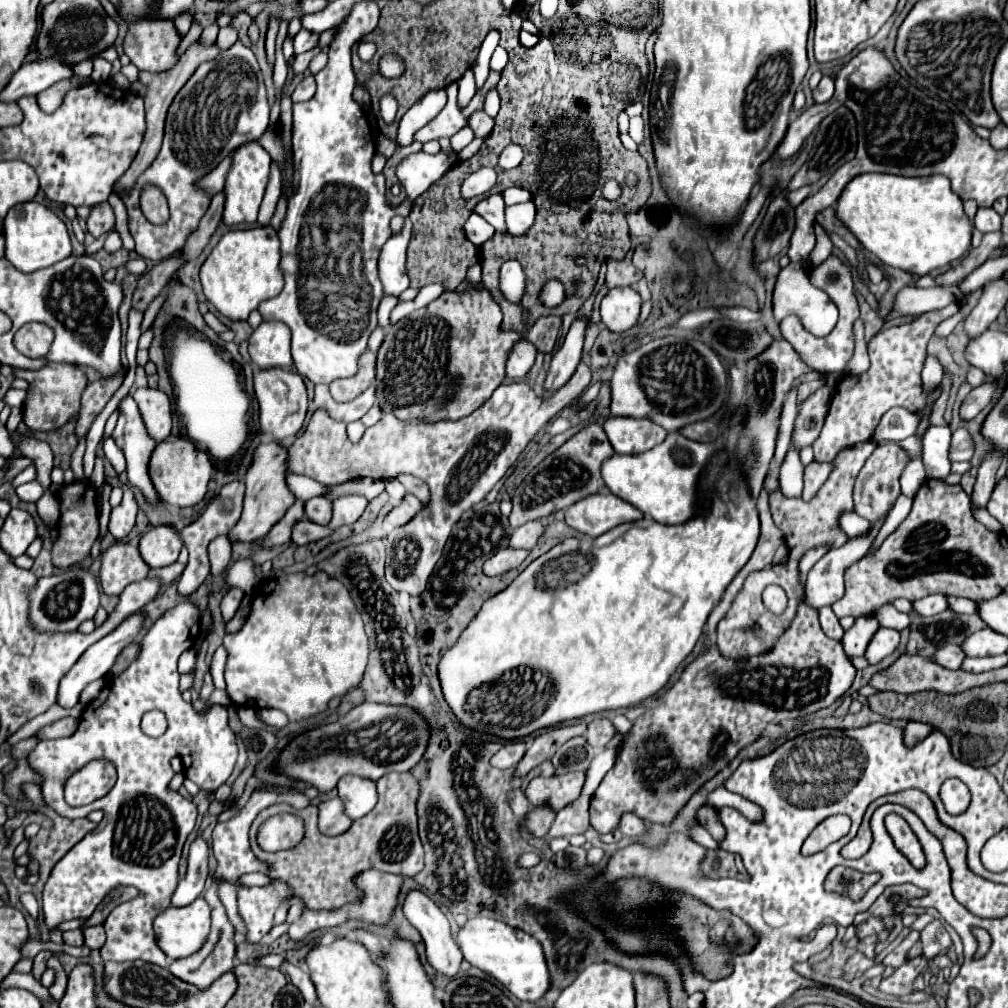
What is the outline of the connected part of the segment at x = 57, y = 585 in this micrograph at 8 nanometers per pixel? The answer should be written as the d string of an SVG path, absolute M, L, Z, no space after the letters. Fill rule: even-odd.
M74 566L72 570L38 578L36 586L28 594L30 602L28 620L36 632L48 632L48 634L74 632L84 620L92 620L96 616L96 610L100 608L98 598L100 598L100 588L96 576L84 566Z

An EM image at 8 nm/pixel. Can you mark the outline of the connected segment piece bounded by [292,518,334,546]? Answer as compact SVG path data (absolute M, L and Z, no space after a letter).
M308 518L304 522L298 522L294 532L292 532L292 542L296 546L304 546L304 544L310 544L310 542L318 542L326 536L330 536L334 530L328 526L320 526L320 524L314 524L310 522Z

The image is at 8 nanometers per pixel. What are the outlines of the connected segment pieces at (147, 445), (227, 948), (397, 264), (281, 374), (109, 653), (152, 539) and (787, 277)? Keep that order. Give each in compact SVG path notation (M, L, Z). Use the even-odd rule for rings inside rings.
M130 396L122 398L118 408L120 408L120 418L112 432L112 440L126 456L128 482L138 490L142 490L148 502L156 502L158 494L148 478L148 458L156 448L156 440L150 438L134 398Z
M212 882L212 886L206 890L204 894L206 902L212 906L212 934L208 938L208 942L204 944L204 948L196 954L192 954L192 958L182 958L180 962L172 962L170 964L170 972L188 982L188 984L194 984L198 990L206 990L212 986L214 980L218 980L222 974L230 972L232 970L232 960L234 960L234 954L236 954L236 944L234 944L234 926L228 922L228 916L226 916L226 910L218 898L218 884Z
M405 218L402 230L394 234L380 252L380 280L384 284L384 292L390 296L400 296L410 284L406 276L406 246L409 244L411 233L412 222Z
M268 368L268 370L258 370L254 374L254 390L256 398L260 402L260 426L266 434L272 434L276 442L288 444L296 434L300 432L304 418L306 418L306 408L308 408L308 398L306 398L306 386L304 380L298 372L294 370L282 370L282 368Z
M134 612L134 614L130 614L116 630L112 630L108 636L104 636L102 640L98 640L96 644L92 644L92 646L80 656L80 660L72 666L72 670L60 680L60 690L58 690L58 700L56 700L56 704L62 706L62 708L72 708L72 706L76 706L76 704L78 704L78 698L80 698L80 692L86 688L86 684L90 684L90 682L94 682L94 680L106 676L106 672L112 668L112 664L116 662L116 658L118 658L118 654L122 652L122 648L136 638L138 630L142 628L142 622L144 622L144 614L142 614L142 612Z
M156 526L140 540L140 554L150 568L164 568L178 560L182 536L174 526Z
M792 262L778 274L778 282L774 287L774 316L776 320L782 320L788 315L798 316L806 330L819 337L828 335L838 321L839 313L836 305L820 288L812 286L806 264Z

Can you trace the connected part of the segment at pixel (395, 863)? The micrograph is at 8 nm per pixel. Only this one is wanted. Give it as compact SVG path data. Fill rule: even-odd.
M390 772L378 780L378 804L366 816L354 820L350 830L340 836L326 836L318 830L318 804L304 810L295 810L288 804L275 804L263 811L253 821L249 830L250 848L258 860L268 864L270 880L284 882L292 894L306 902L310 910L338 910L348 902L360 902L364 898L362 890L356 886L354 878L362 870L386 870L400 876L416 876L424 868L424 850L418 836L418 816L416 800L420 796L420 782L410 774ZM276 814L300 814L306 822L306 838L292 850L284 852L264 852L256 846L260 824Z

